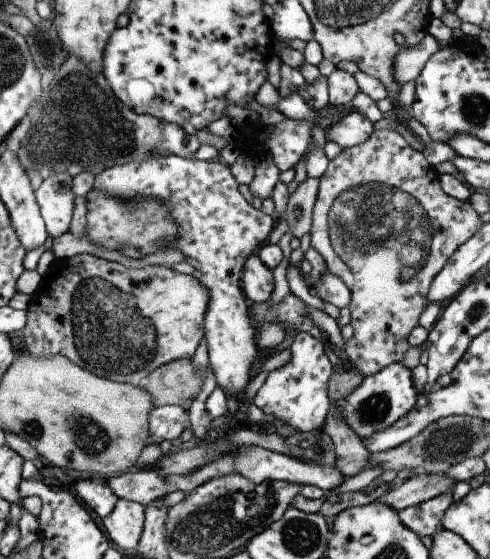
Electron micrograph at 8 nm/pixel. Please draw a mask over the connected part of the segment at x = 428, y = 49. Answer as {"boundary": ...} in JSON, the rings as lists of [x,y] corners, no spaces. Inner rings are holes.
{"boundary":[[[429,33],[417,47],[401,47],[393,61],[393,79],[401,86],[415,81],[427,61],[440,49],[438,41]]]}

